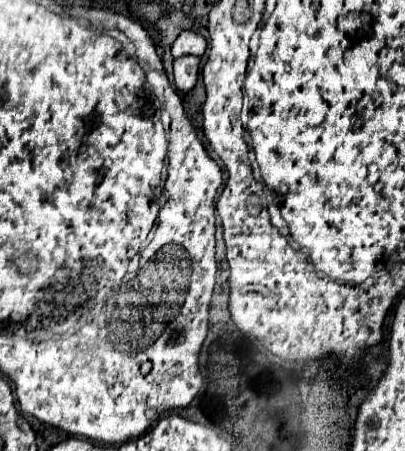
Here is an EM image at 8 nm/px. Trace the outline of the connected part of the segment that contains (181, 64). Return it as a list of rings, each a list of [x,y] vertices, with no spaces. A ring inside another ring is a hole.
[[[185,55],[185,57],[177,57],[173,61],[173,75],[175,75],[175,87],[183,93],[187,93],[195,81],[197,81],[197,71],[199,71],[199,57],[193,55]]]

